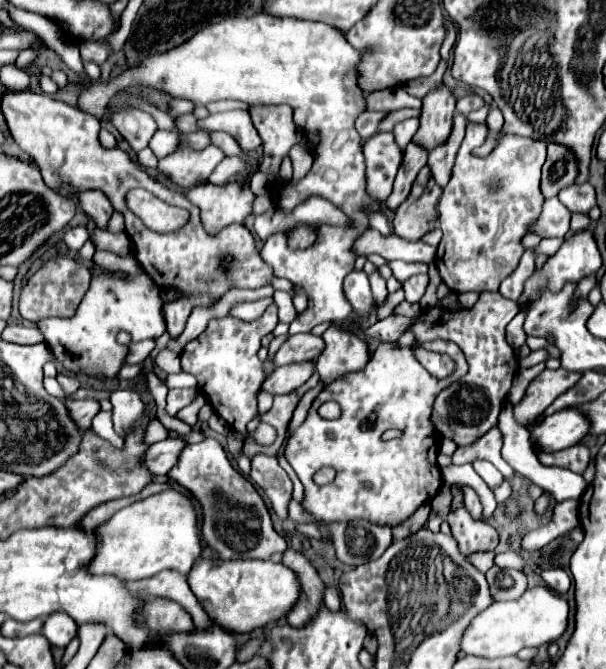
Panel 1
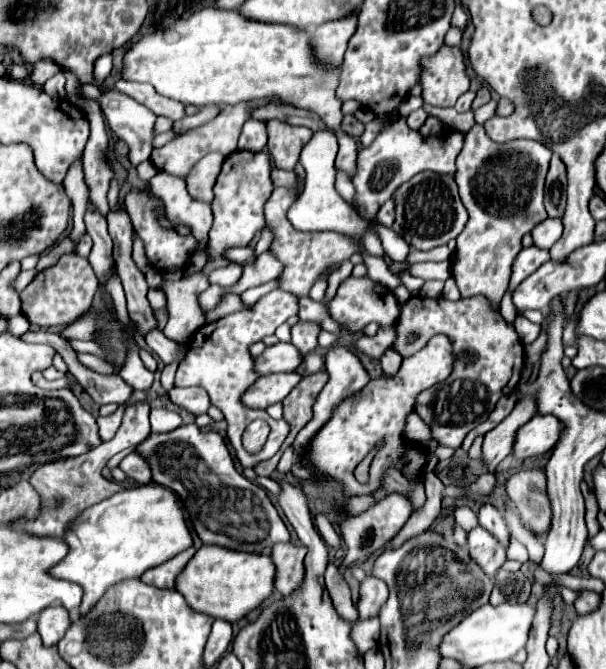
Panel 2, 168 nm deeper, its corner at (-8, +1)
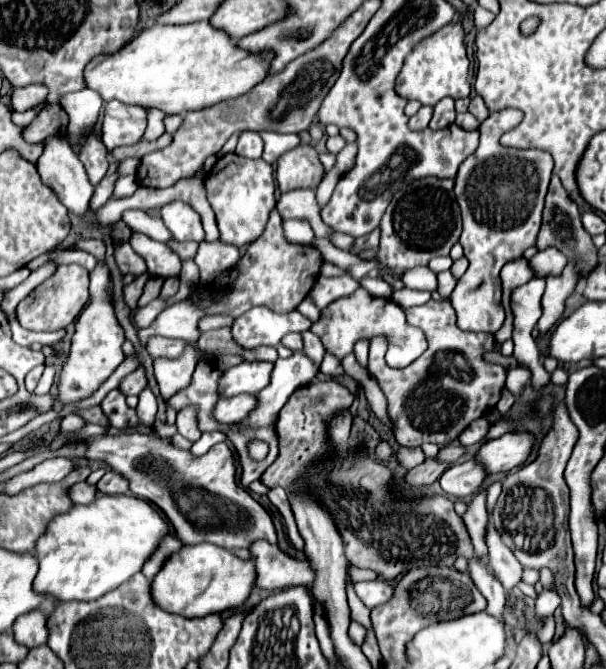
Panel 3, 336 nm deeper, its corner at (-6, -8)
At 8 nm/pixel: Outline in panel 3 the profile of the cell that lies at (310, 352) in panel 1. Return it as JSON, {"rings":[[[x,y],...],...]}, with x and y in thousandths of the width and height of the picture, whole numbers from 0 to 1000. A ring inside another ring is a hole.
{"rings":[[[403,540],[386,546],[366,558],[366,567],[360,570],[360,587],[366,593],[386,593],[396,587],[422,590],[446,572],[446,555],[449,546],[439,540]]]}

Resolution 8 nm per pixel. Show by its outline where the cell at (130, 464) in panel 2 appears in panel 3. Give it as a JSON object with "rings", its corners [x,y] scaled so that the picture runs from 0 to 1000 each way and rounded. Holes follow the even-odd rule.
{"rings":[[[175,704],[175,710],[158,722],[158,734],[168,740],[195,740],[211,737],[211,722],[191,704]]]}

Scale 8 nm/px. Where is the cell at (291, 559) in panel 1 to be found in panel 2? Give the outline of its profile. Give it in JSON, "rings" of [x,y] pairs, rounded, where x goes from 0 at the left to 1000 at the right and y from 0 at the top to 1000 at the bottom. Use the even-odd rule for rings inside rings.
{"rings":[[[455,813],[449,819],[449,837],[455,846],[455,882],[475,894],[482,885],[495,882],[502,870],[502,816],[485,813]]]}

